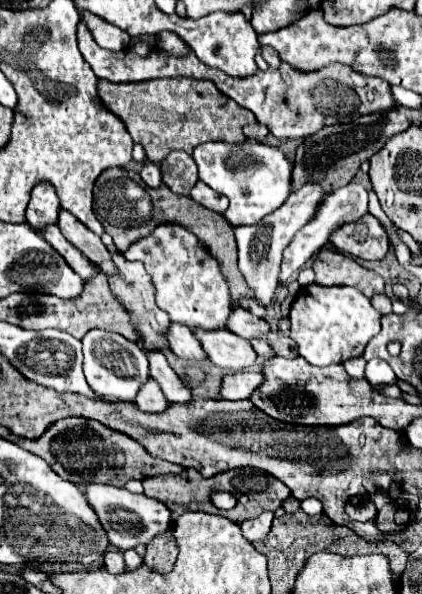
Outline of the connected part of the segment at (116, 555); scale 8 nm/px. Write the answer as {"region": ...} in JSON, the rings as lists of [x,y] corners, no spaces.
{"region":[[[106,551],[102,559],[104,559],[104,567],[110,573],[122,573],[122,571],[126,571],[124,559],[122,559],[122,551]]]}

